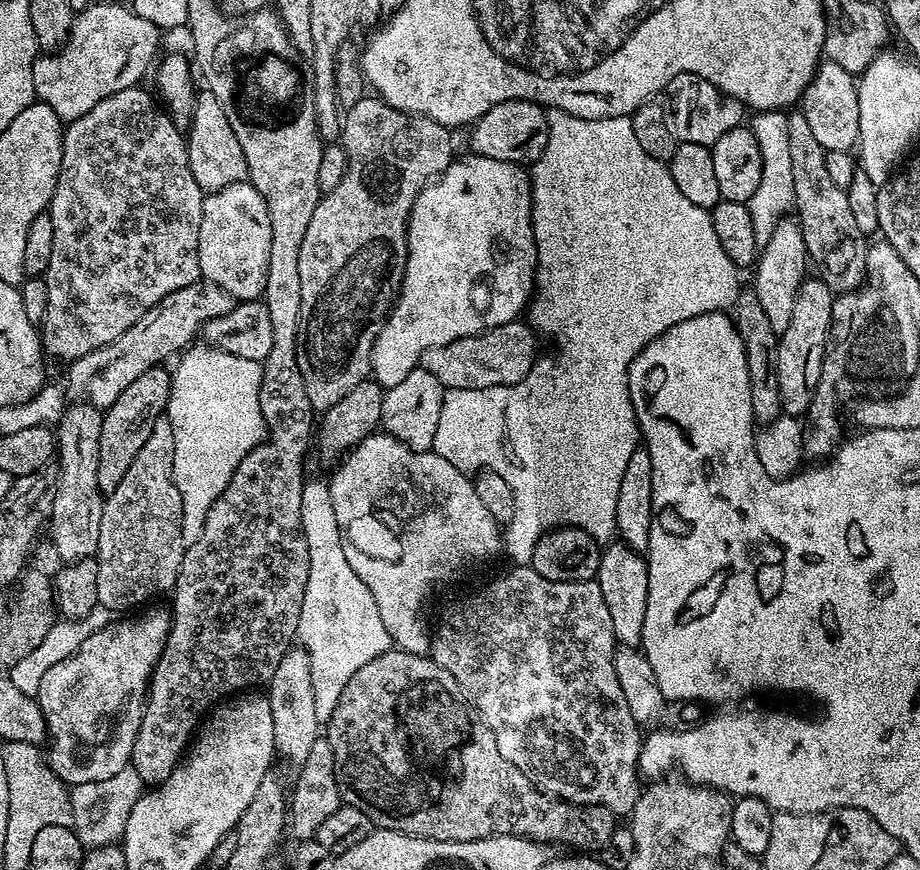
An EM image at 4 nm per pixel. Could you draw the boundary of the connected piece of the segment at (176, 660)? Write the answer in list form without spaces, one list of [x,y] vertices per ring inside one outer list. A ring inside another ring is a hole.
[[[238,114],[232,116],[234,134],[238,134],[238,142],[242,142],[242,154],[246,154],[248,180],[254,186],[254,190],[258,190],[258,194],[262,194],[262,198],[266,202],[266,210],[270,210],[270,267],[266,269],[266,286],[262,299],[266,310],[270,310],[271,333],[274,336],[274,343],[270,346],[270,354],[266,354],[266,358],[262,361],[260,389],[258,390],[258,406],[262,410],[266,438],[261,440],[258,446],[254,446],[254,450],[250,450],[242,458],[242,462],[238,462],[226,490],[222,490],[222,494],[214,502],[214,506],[210,506],[210,510],[206,514],[206,522],[202,526],[202,534],[198,534],[198,538],[185,547],[176,584],[170,591],[172,629],[166,638],[166,646],[154,666],[152,676],[148,680],[148,694],[144,702],[144,713],[142,714],[141,725],[138,726],[138,738],[134,738],[134,750],[130,761],[130,767],[137,772],[138,778],[148,786],[161,784],[166,778],[170,778],[170,774],[185,755],[202,717],[213,705],[239,693],[241,690],[255,689],[252,688],[255,684],[267,685],[268,681],[271,680],[274,670],[278,670],[278,662],[282,662],[282,658],[288,653],[288,649],[293,647],[294,641],[297,639],[298,618],[302,618],[302,598],[306,594],[306,582],[310,578],[310,550],[302,526],[302,490],[306,483],[304,455],[308,452],[308,435],[311,432],[313,435],[314,432],[314,416],[312,420],[314,409],[310,398],[306,398],[306,382],[302,382],[302,374],[298,370],[298,354],[296,353],[298,314],[302,310],[302,281],[298,279],[298,250],[302,250],[302,238],[306,234],[306,226],[310,226],[310,217],[314,215],[314,210],[322,195],[318,186],[318,165],[322,163],[324,144],[319,145],[316,142],[316,137],[312,136],[312,132],[308,132],[308,136],[300,136],[300,132],[271,132],[268,126],[260,128],[264,134],[264,140],[268,140],[268,144],[248,144],[248,140],[244,140],[244,128],[249,124],[249,117],[238,116]]]

